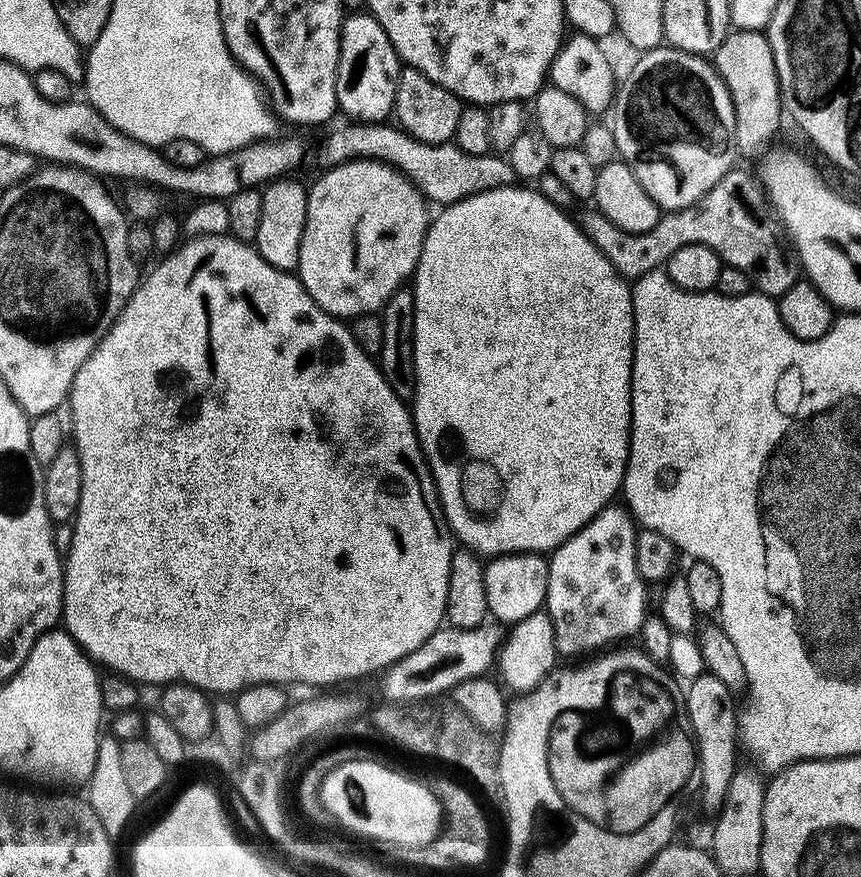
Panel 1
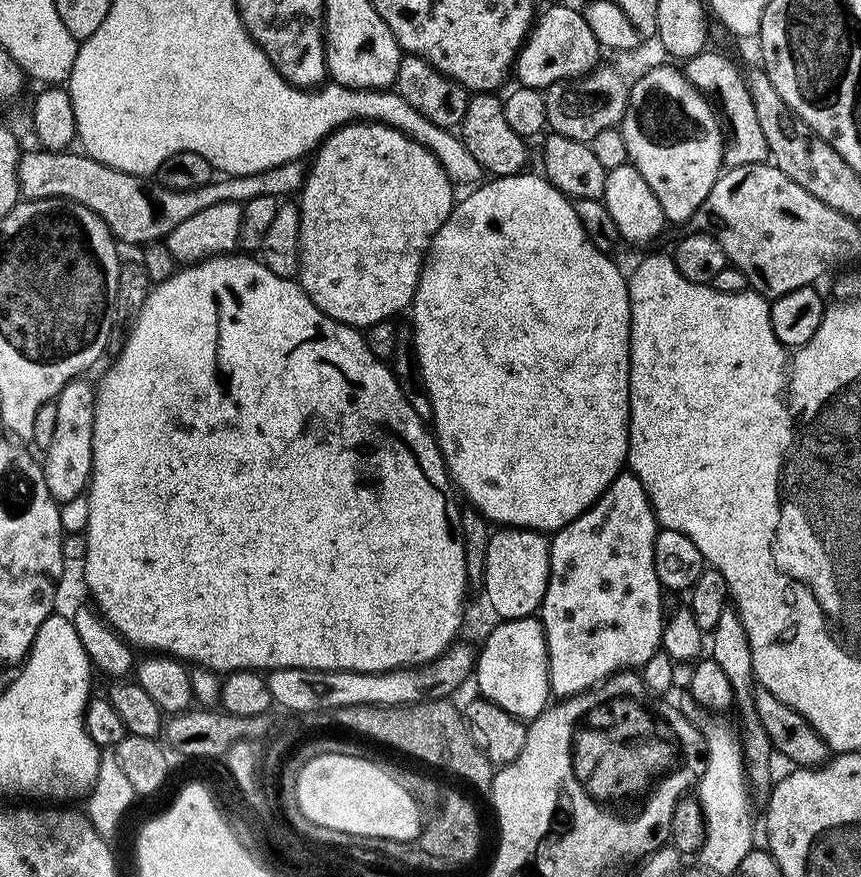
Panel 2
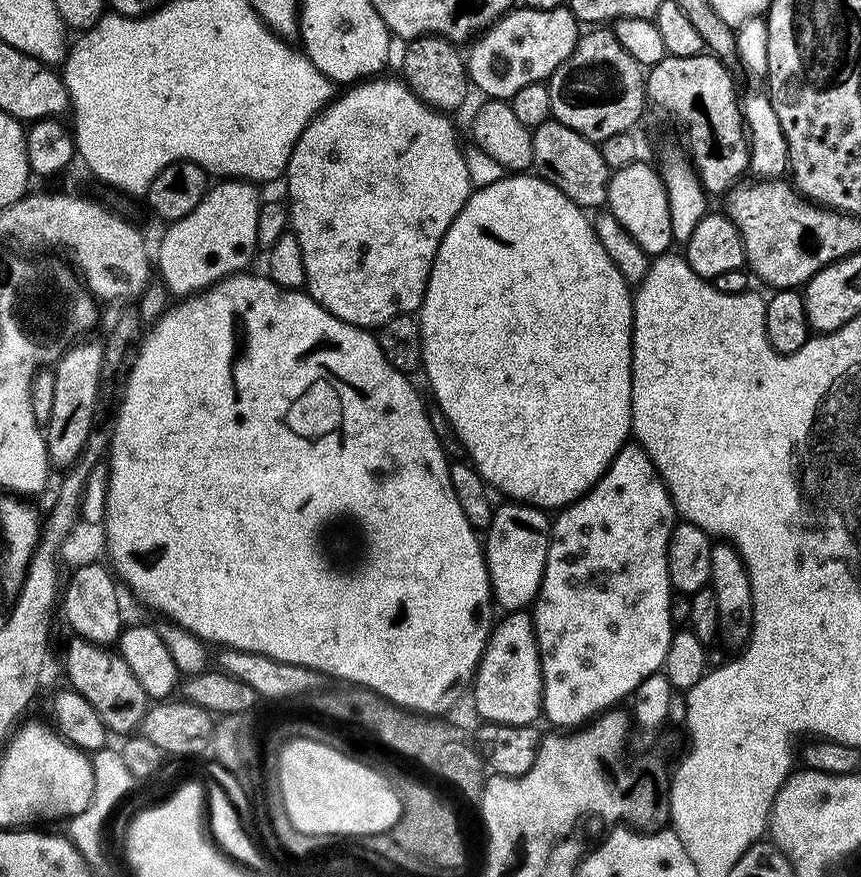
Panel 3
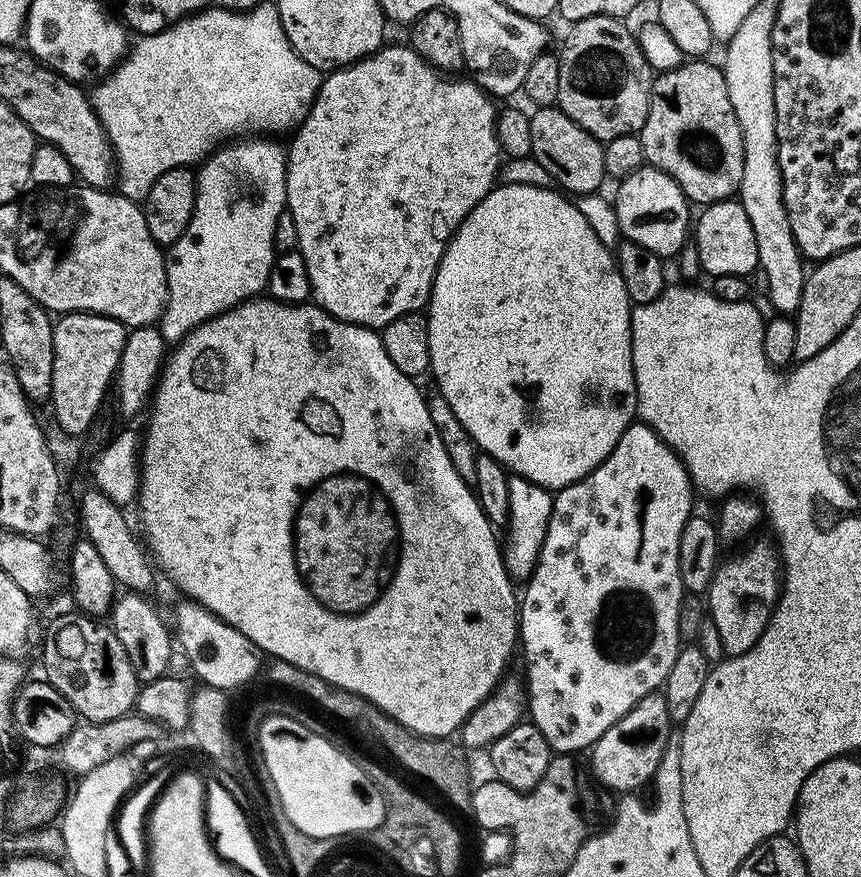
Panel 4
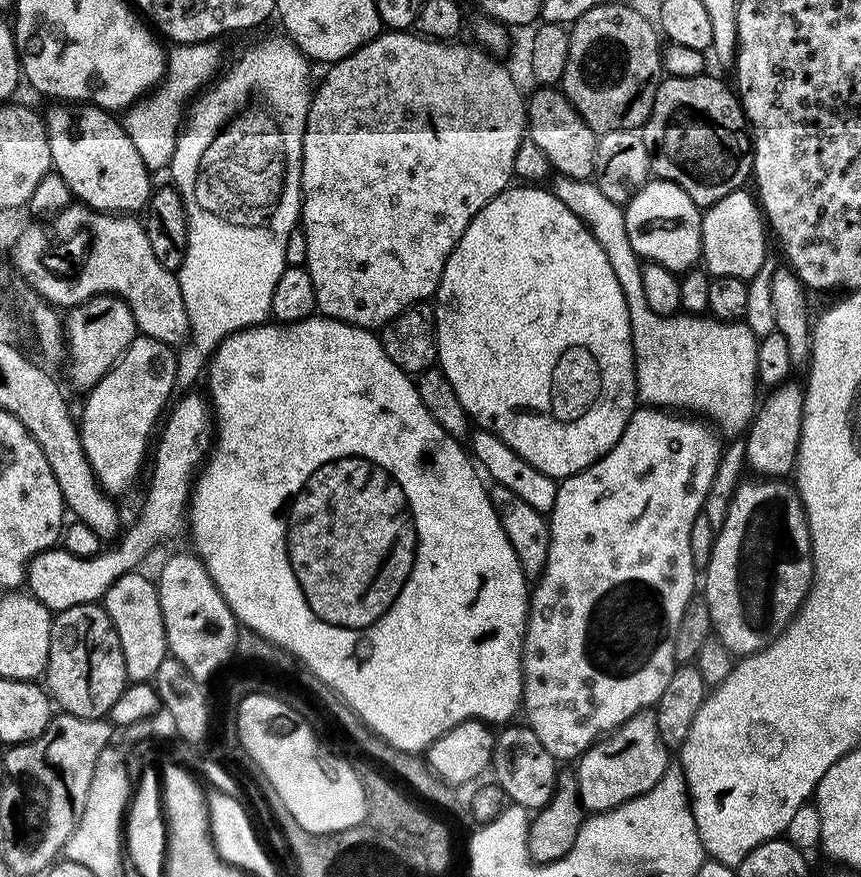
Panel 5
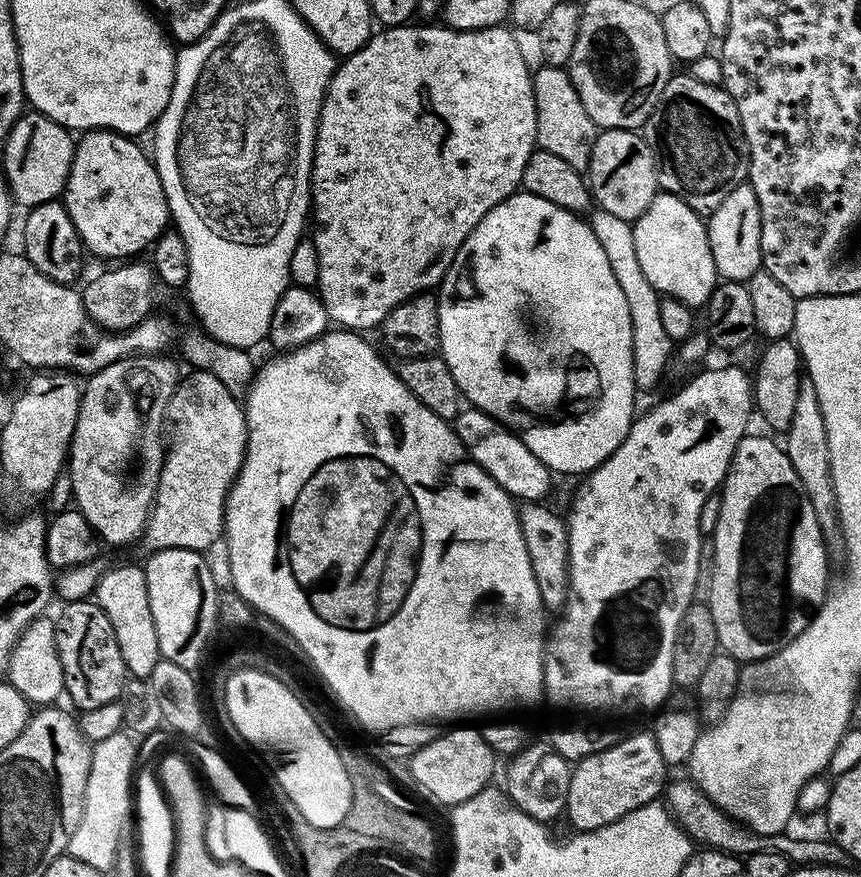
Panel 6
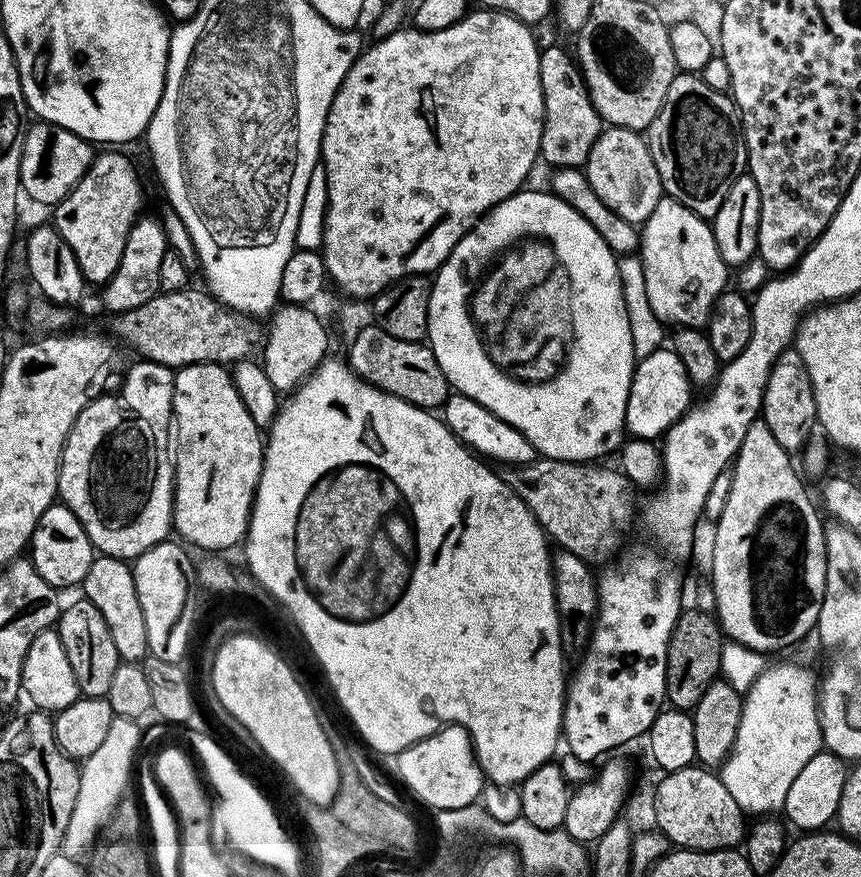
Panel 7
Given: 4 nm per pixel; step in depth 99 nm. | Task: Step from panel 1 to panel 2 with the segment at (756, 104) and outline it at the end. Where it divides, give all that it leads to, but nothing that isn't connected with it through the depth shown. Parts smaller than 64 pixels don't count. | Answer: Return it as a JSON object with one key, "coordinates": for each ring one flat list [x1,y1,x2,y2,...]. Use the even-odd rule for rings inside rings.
{"coordinates":[[705,50,697,56,691,56,683,65,682,71,695,88,699,88,701,92,718,101,719,111,730,133,724,146,724,164,728,168,763,164,769,159,768,147,766,138,762,135,762,126,758,126,758,113,754,110,754,98,748,89,745,73,742,68,740,72,739,66,730,57,712,51],[718,99,720,99,720,104]]}

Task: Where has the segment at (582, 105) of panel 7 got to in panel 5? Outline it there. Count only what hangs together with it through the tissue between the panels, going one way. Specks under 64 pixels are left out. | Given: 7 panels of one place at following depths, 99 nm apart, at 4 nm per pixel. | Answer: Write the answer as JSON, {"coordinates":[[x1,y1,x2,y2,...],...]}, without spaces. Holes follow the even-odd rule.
{"coordinates":[[537,87,537,92,526,100,526,136,549,160,559,175,593,179,596,171,596,142,598,133,578,114,578,110,566,98,559,87]]}

